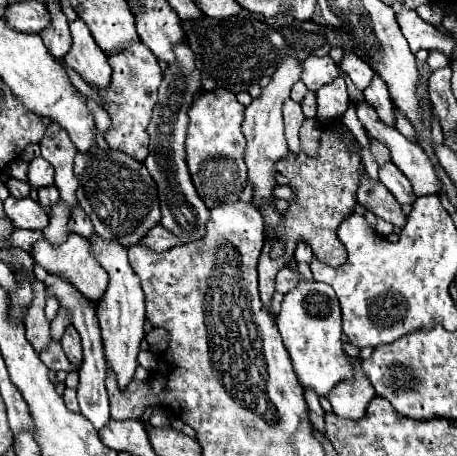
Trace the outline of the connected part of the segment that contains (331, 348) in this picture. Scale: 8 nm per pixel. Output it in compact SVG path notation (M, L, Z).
M299 278L297 286L283 298L281 312L277 314L277 328L303 388L313 388L319 396L327 396L337 382L353 378L353 368L341 348L339 300L329 284Z

